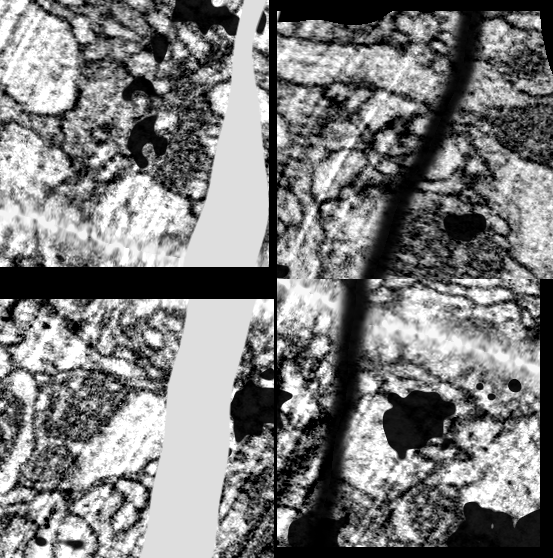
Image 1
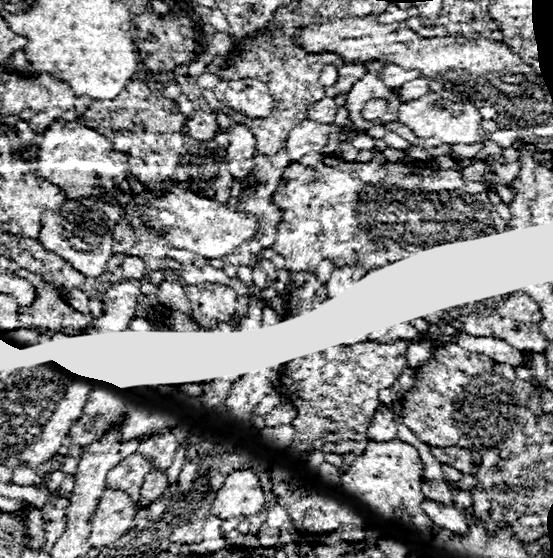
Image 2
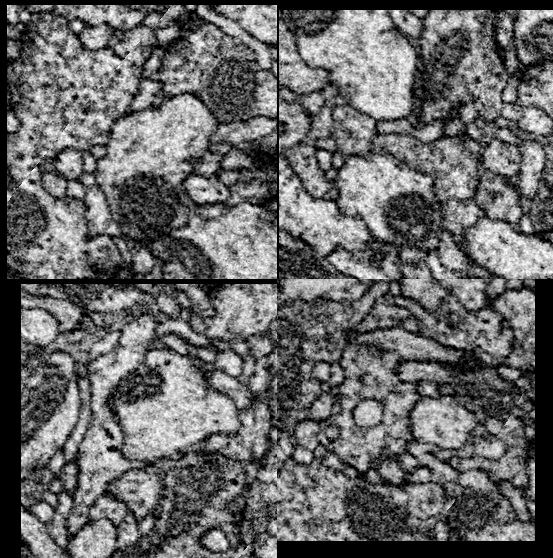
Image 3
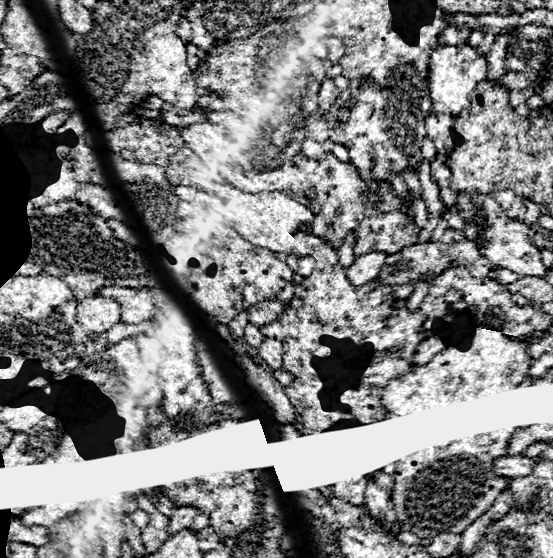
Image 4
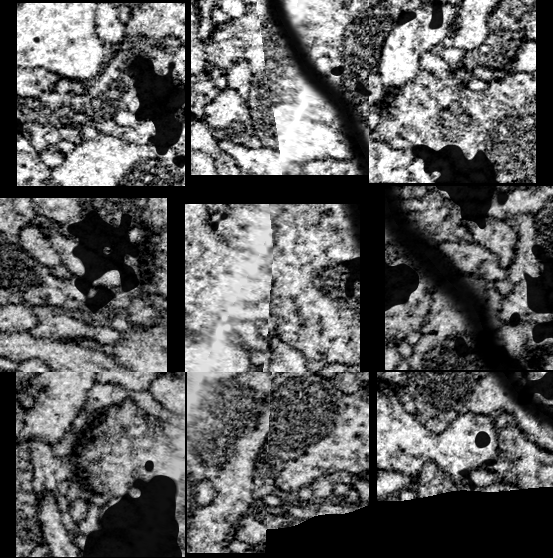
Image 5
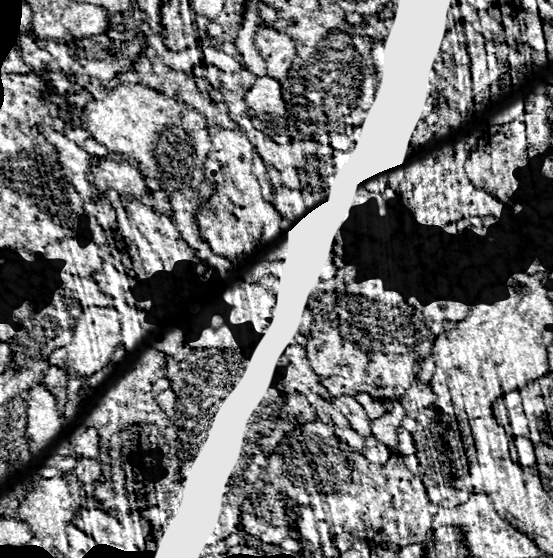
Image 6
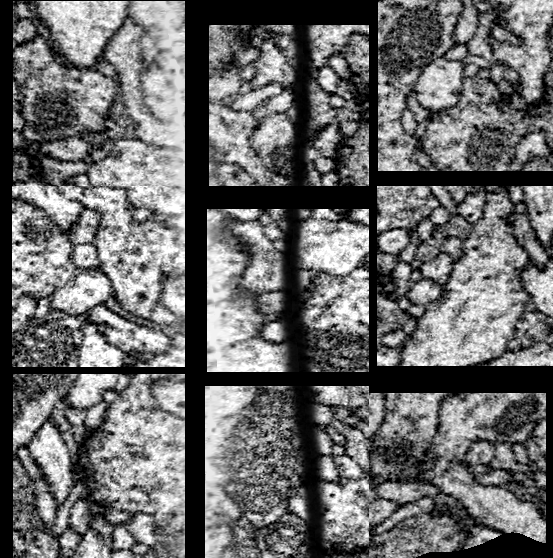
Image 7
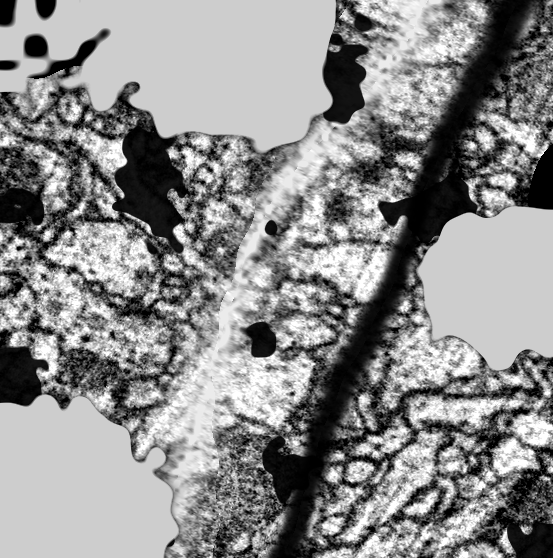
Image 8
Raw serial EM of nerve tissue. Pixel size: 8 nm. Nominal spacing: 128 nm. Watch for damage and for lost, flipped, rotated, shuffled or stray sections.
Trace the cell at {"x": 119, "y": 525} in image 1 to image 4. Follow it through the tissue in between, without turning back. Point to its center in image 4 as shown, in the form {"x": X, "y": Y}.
{"x": 208, "y": 540}

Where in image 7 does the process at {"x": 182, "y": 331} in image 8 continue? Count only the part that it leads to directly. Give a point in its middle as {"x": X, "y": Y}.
{"x": 141, "y": 461}

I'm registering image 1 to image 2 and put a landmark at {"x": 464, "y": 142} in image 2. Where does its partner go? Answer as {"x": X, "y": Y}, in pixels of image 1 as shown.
{"x": 444, "y": 166}

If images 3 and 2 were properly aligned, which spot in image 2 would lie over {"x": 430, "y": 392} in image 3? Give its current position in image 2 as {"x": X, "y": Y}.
{"x": 436, "y": 88}

